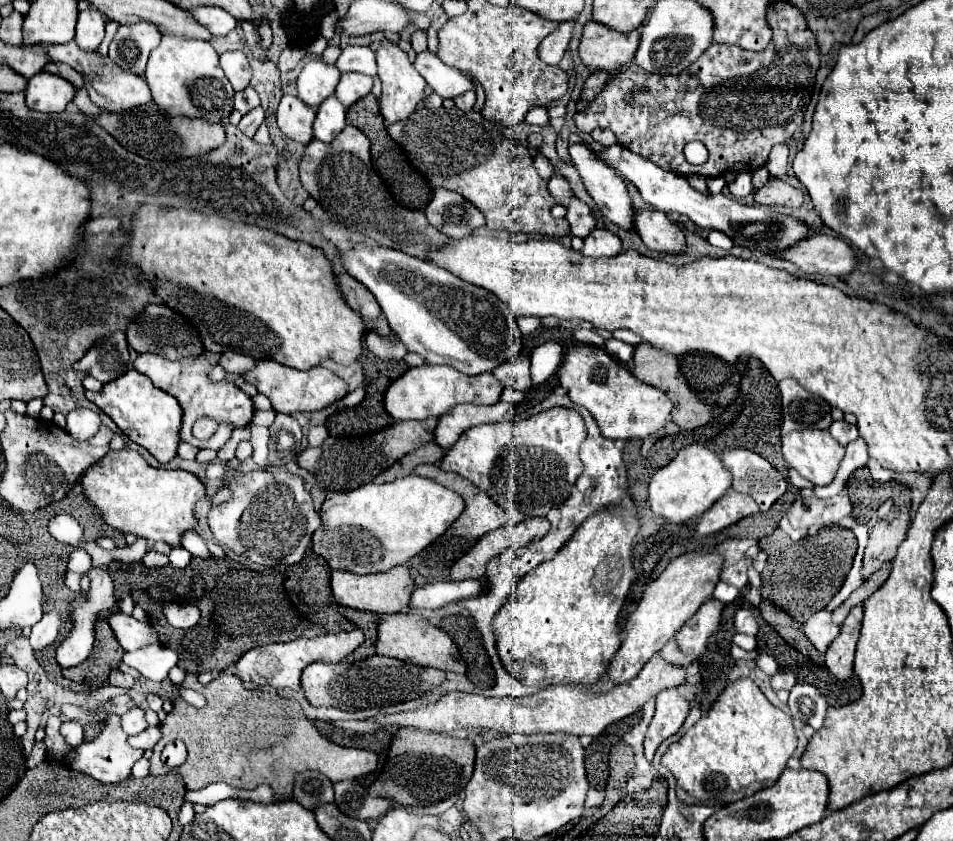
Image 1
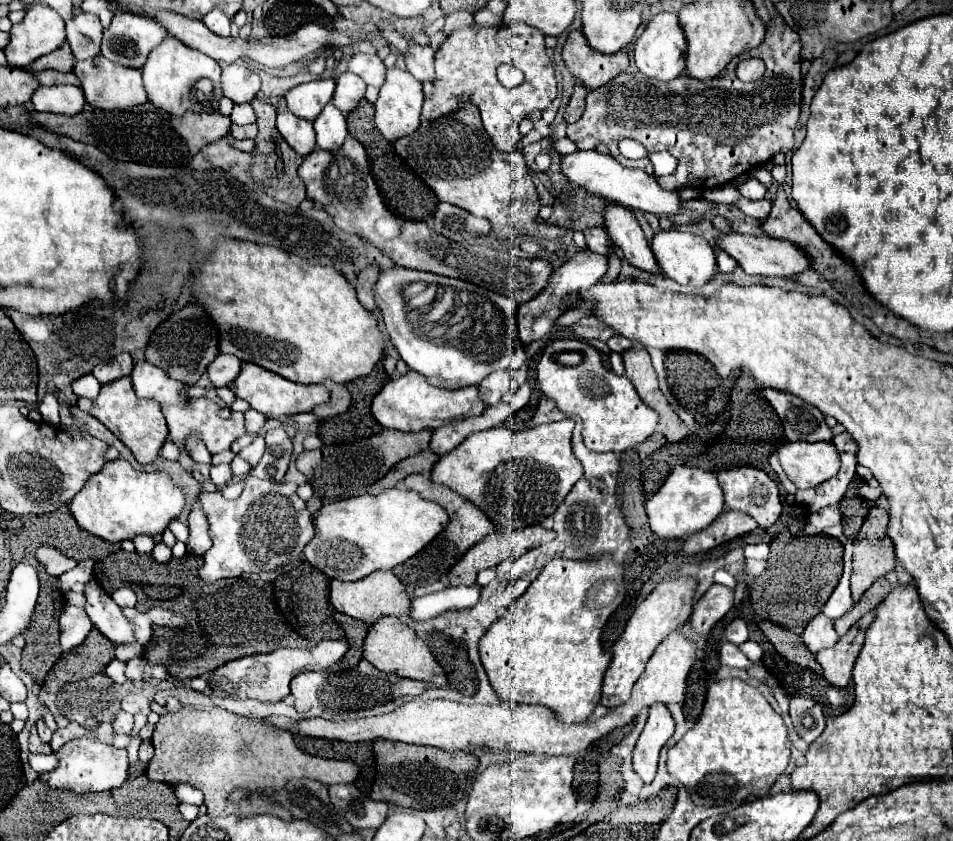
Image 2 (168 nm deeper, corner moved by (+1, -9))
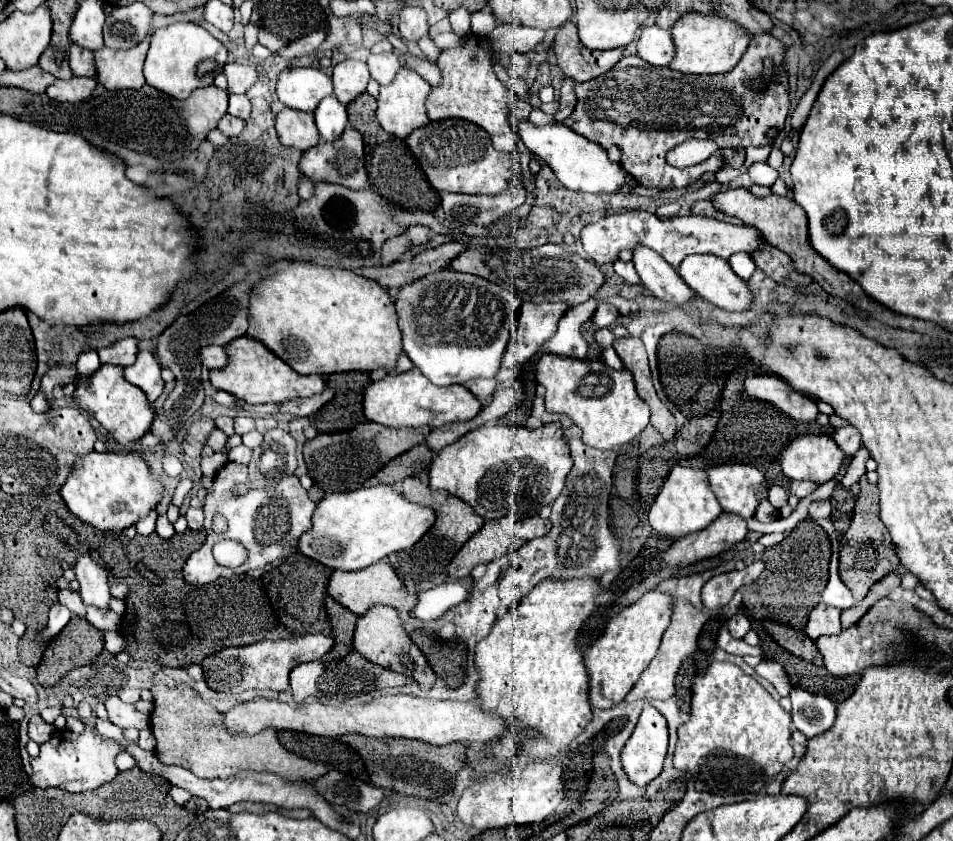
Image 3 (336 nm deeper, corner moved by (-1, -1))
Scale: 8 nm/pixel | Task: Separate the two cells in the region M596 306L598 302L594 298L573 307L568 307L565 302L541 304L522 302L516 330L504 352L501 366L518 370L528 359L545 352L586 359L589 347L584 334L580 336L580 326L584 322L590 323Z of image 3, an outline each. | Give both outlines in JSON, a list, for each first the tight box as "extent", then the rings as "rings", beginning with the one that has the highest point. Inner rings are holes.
[{"extent":[539,298,598,359],"rings":[[[589,298],[583,304],[569,307],[565,315],[559,320],[556,335],[539,348],[539,354],[548,352],[586,359],[589,347],[584,334],[580,336],[580,326],[584,322],[590,323],[596,306],[598,306],[598,302],[594,298]]]},{"extent":[501,302,565,369],"rings":[[[522,302],[516,330],[504,352],[501,366],[520,369],[528,359],[539,354],[539,348],[556,335],[559,320],[565,315],[565,302]]]}]

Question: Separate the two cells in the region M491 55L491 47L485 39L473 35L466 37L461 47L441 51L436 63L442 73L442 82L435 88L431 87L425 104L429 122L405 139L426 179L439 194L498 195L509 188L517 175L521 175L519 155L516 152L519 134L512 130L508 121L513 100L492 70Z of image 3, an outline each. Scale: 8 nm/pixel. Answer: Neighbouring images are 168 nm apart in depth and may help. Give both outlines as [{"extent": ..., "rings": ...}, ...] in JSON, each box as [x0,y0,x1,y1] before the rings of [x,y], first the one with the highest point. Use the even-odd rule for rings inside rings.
[{"extent":[425,35,519,154],"rings":[[[469,35],[461,44],[461,47],[454,47],[441,51],[437,60],[437,66],[441,70],[441,84],[431,87],[430,95],[425,104],[429,121],[441,121],[447,119],[462,119],[472,122],[483,128],[490,135],[490,140],[498,152],[513,154],[517,150],[519,134],[512,130],[512,125],[508,121],[509,111],[512,110],[512,98],[508,95],[503,82],[498,79],[491,63],[491,47],[485,39],[478,36]]]},{"extent":[405,119,521,195],"rings":[[[462,119],[429,121],[405,139],[426,179],[437,193],[498,195],[521,175],[519,155],[498,152],[490,135],[480,126]]]}]

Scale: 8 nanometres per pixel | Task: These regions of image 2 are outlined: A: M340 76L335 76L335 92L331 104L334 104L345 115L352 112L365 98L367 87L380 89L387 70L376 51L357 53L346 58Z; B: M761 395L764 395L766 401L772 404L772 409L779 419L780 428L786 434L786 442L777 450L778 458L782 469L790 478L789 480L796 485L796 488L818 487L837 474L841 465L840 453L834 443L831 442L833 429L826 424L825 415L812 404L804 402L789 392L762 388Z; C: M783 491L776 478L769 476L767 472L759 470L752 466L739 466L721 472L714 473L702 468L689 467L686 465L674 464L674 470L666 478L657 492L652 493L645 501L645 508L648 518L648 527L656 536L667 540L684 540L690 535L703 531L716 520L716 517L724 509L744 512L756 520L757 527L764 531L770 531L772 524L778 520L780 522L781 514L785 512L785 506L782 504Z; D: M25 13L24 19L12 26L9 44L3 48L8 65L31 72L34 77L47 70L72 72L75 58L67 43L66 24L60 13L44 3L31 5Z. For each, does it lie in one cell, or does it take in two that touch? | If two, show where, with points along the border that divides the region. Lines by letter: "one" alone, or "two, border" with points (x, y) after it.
A: two, border (342, 69), (355, 73), (367, 86)
B: two, border (830, 441), (797, 440), (786, 442)
C: two, border (717, 473), (716, 478), (723, 493), (725, 508)
D: two, border (66, 43), (64, 42), (50, 53), (37, 57), (23, 68)

